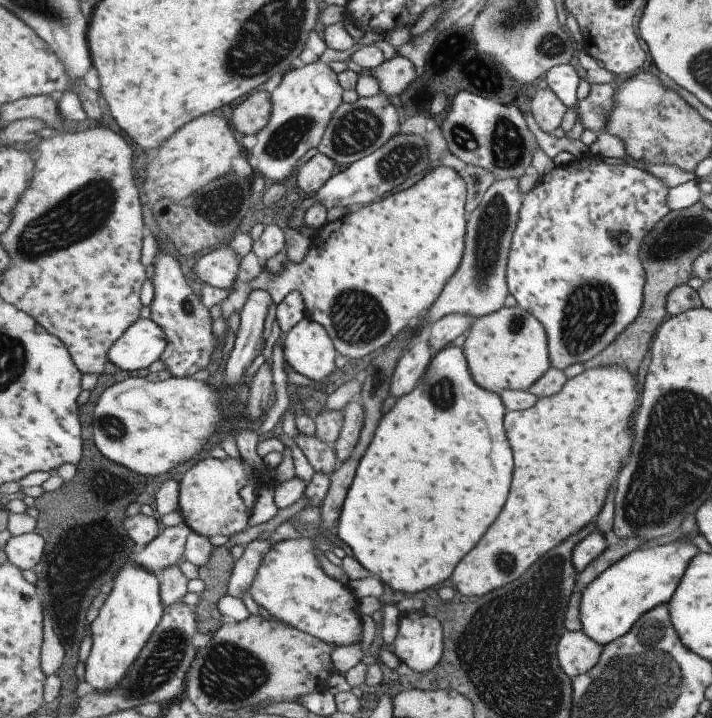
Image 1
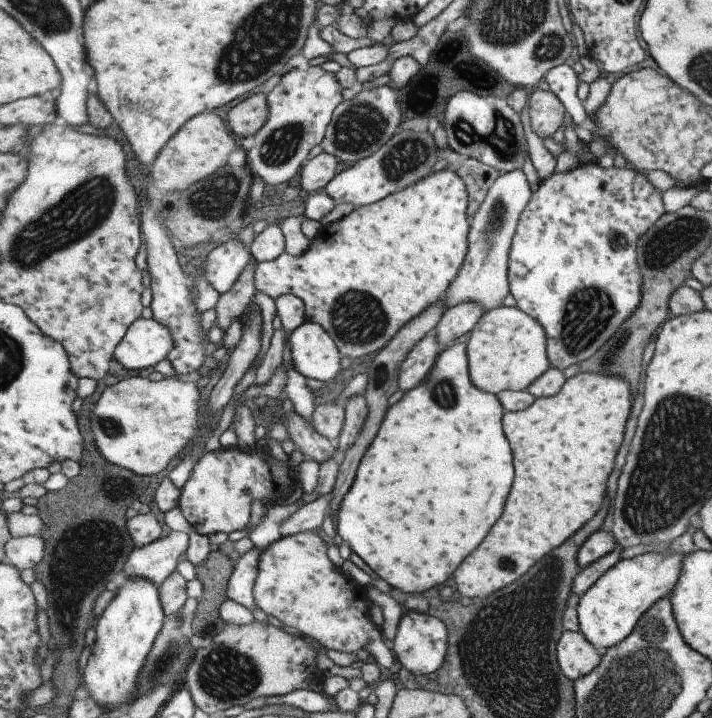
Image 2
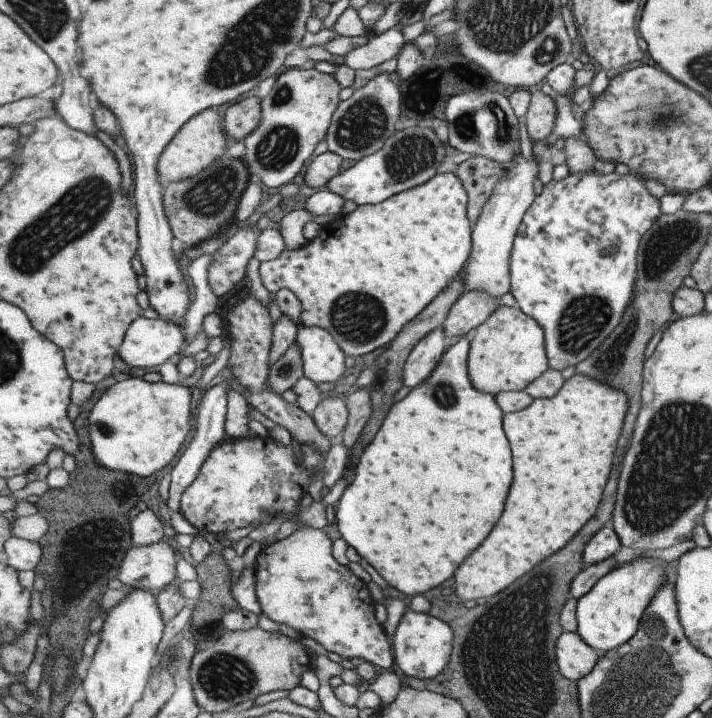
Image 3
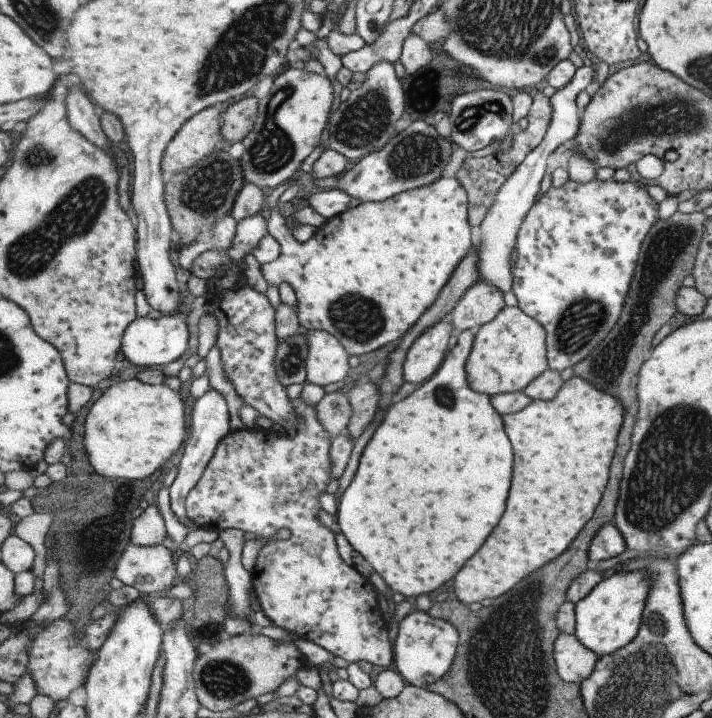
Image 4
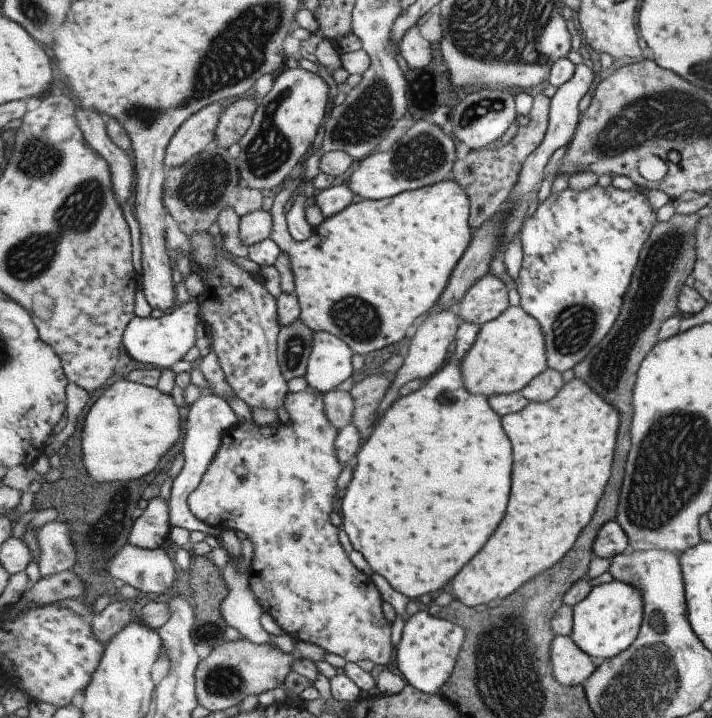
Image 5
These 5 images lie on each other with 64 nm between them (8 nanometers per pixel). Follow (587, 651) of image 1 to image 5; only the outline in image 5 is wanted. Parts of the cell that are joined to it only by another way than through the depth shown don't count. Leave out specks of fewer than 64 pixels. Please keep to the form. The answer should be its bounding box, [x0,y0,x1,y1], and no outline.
[551,636,598,689]

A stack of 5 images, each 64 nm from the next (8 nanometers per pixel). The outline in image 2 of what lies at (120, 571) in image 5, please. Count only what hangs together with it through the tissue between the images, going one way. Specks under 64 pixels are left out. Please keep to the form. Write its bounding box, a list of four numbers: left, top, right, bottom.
[121,529,190,586]

